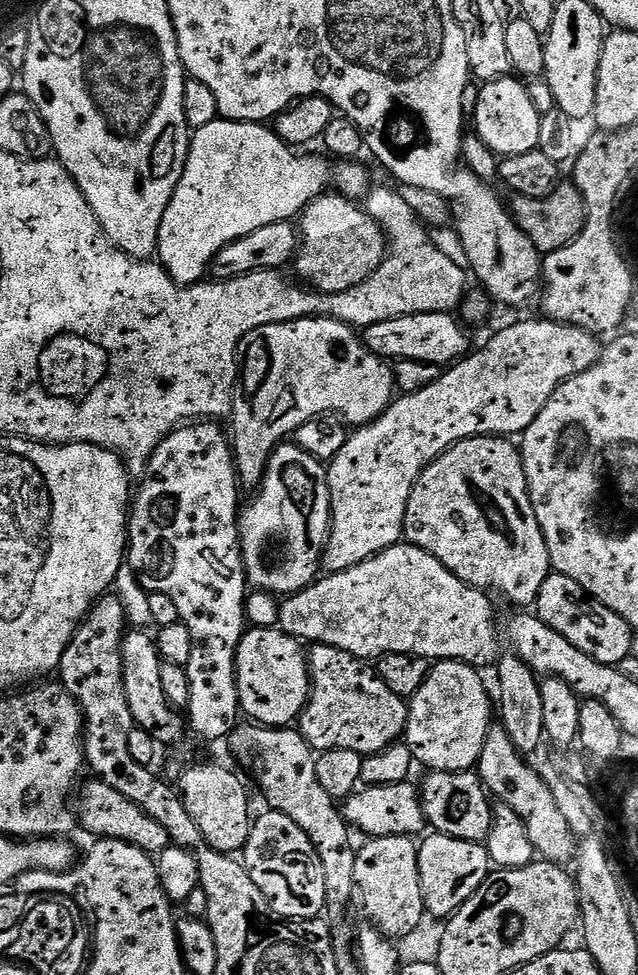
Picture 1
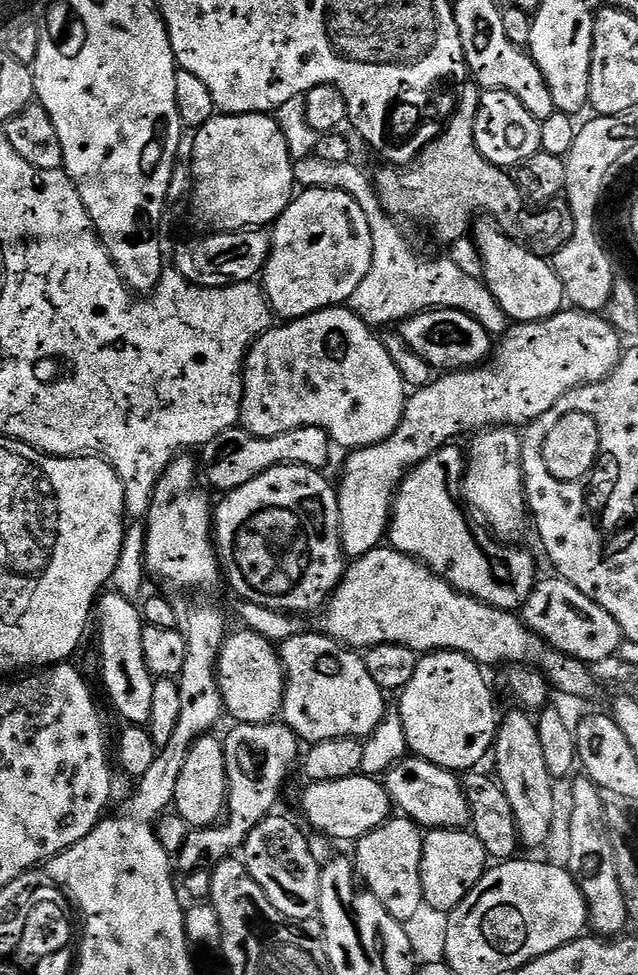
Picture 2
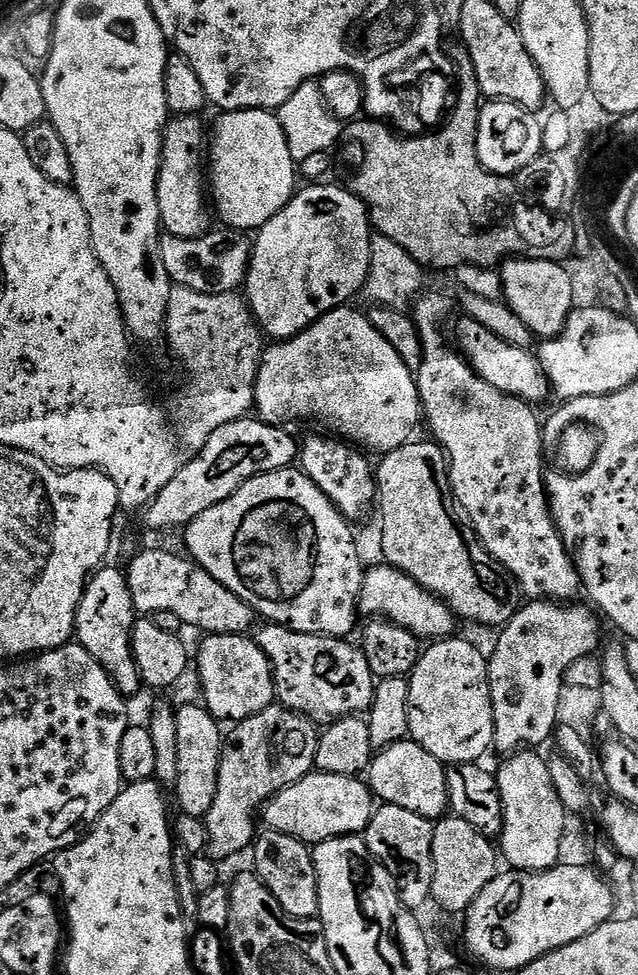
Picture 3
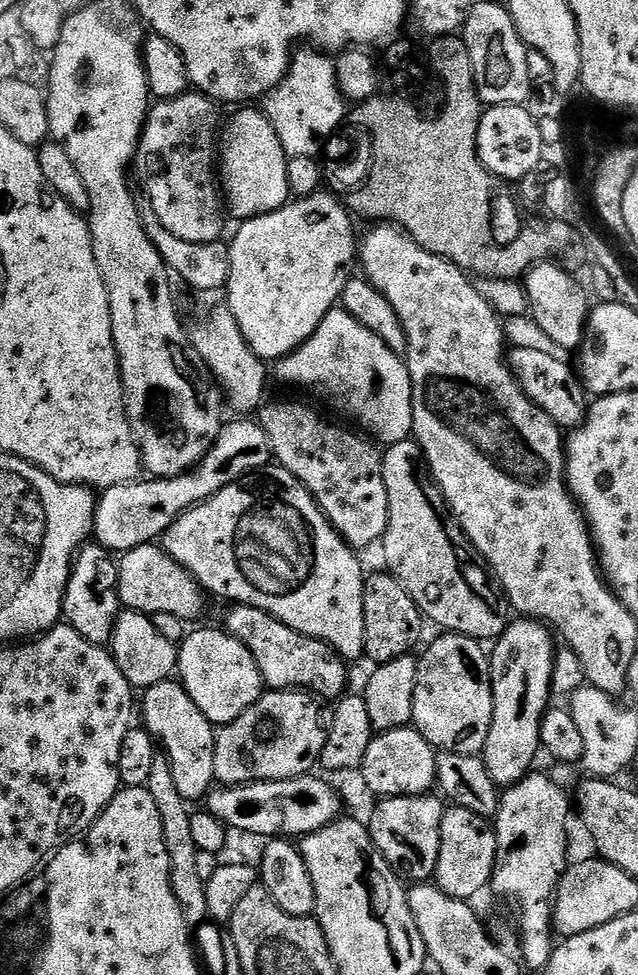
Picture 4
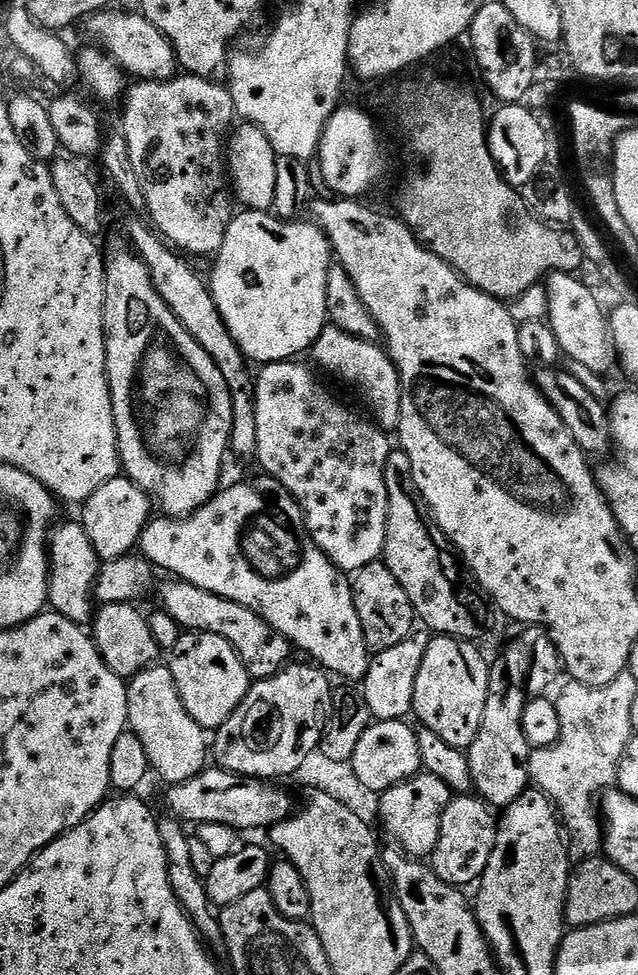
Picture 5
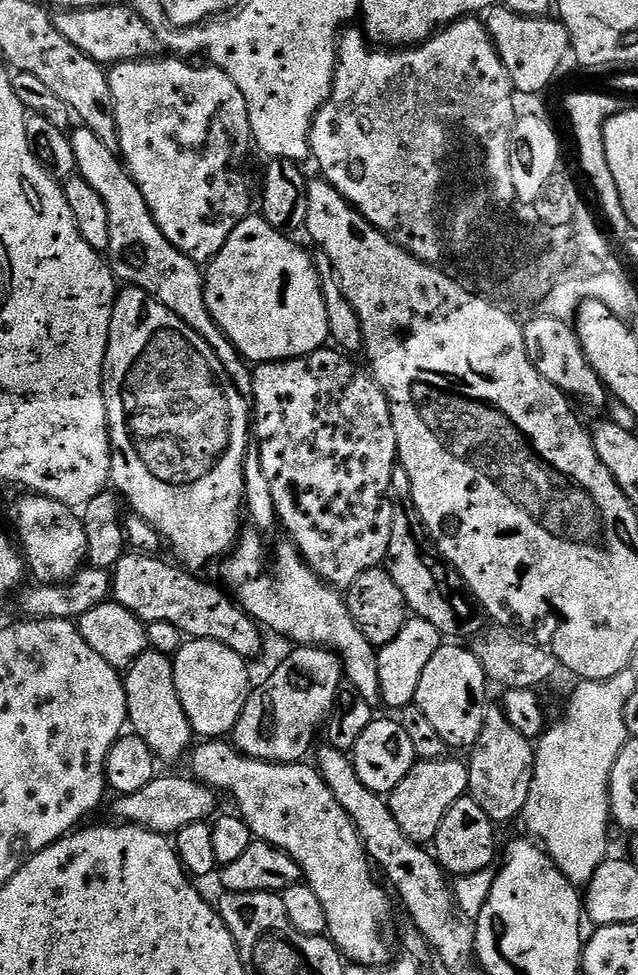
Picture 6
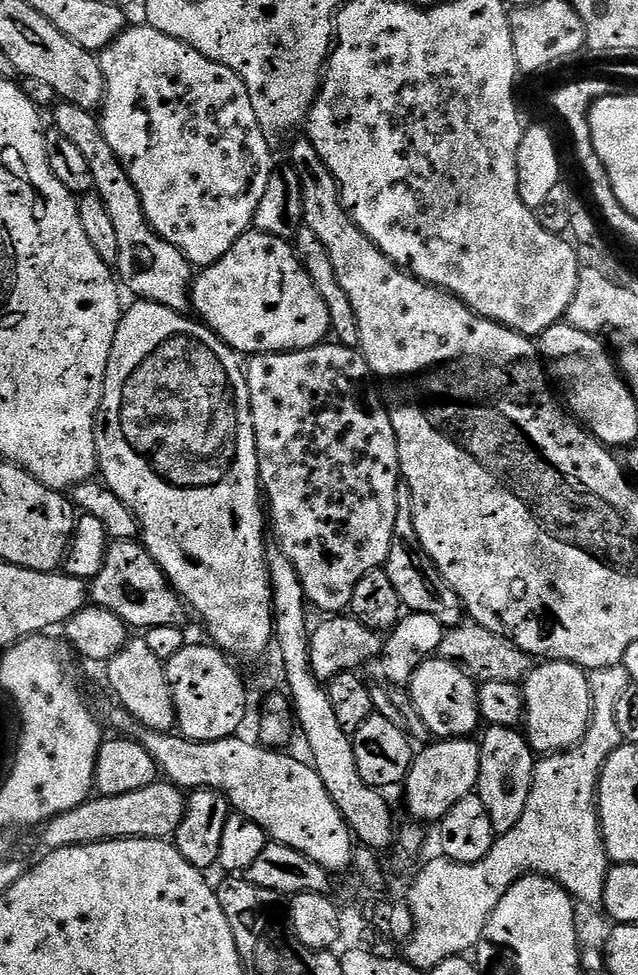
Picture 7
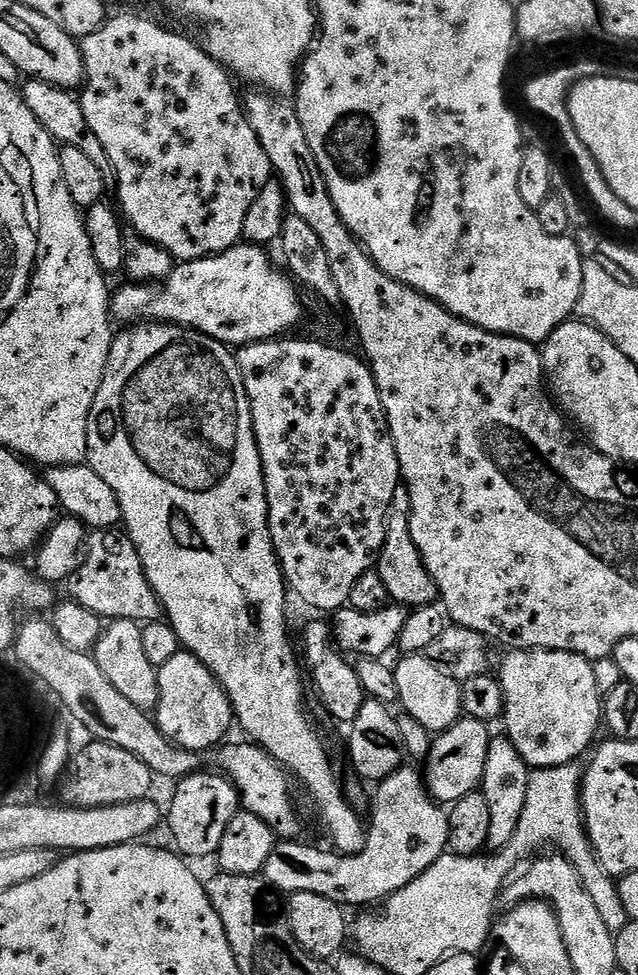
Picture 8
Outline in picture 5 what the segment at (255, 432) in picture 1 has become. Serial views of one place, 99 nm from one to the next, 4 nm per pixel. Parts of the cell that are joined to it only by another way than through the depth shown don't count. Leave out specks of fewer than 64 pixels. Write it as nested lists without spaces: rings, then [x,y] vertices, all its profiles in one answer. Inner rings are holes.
[[[328,326],[316,339],[315,352],[317,362],[330,375],[345,380],[368,403],[367,411],[385,432],[392,434],[399,429],[404,388],[400,385],[400,371],[396,369],[387,351],[379,343],[371,344],[362,338],[354,338],[342,330]]]

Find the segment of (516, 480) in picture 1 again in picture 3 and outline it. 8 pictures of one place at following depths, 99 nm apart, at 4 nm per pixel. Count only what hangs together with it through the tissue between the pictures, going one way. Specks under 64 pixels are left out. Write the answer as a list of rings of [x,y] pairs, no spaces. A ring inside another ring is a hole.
[[[435,442],[416,443],[383,453],[374,468],[383,559],[434,593],[461,621],[499,629],[521,607],[522,593],[504,565],[486,551],[471,524],[458,515],[448,487],[444,449]]]

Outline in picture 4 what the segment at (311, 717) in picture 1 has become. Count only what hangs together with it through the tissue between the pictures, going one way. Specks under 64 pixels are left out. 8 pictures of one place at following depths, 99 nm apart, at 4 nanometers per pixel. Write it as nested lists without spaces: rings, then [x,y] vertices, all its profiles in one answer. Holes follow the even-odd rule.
[[[232,604],[229,609],[229,612],[224,616],[224,624],[222,623],[223,631],[233,636],[238,642],[242,642],[246,646],[246,650],[250,650],[250,654],[260,671],[260,677],[264,679],[265,685],[269,689],[303,690],[317,698],[325,696],[329,702],[345,695],[347,688],[344,687],[348,684],[349,665],[329,644],[323,644],[321,640],[312,640],[308,636],[303,636],[290,626],[278,622],[278,618],[274,618],[257,608],[251,608],[245,604]]]

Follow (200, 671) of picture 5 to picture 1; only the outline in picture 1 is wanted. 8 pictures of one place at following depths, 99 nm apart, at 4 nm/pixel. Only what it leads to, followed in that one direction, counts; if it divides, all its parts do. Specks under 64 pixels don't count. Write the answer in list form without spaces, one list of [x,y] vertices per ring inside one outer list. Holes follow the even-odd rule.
[[[279,626],[249,627],[236,651],[236,685],[240,710],[265,728],[286,728],[295,725],[308,704],[310,677],[306,648],[294,636],[287,636]]]

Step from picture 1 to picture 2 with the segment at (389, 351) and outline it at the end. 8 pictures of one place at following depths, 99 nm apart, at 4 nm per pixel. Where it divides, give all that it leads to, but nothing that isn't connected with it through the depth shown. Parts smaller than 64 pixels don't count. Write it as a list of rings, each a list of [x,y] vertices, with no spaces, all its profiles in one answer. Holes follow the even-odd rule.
[[[431,308],[428,312],[419,312],[417,316],[411,316],[409,320],[403,321],[399,325],[398,331],[400,337],[406,342],[406,346],[418,358],[422,358],[434,370],[463,370],[466,368],[475,368],[487,361],[494,352],[494,338],[470,314],[462,310],[450,310],[449,308]]]

